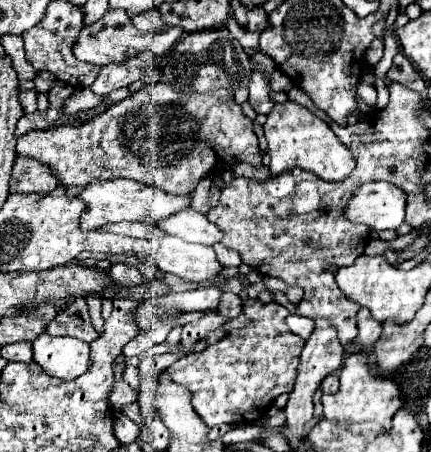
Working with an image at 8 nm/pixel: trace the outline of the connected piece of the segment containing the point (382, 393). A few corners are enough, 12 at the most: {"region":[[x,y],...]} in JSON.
{"region":[[352,354],[340,390],[322,396],[340,426],[378,422],[388,432],[398,386]]}

